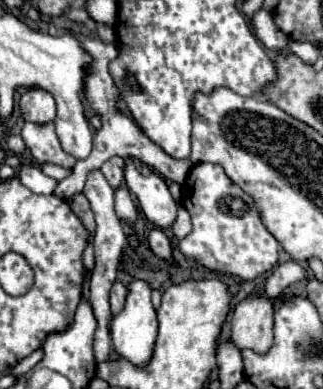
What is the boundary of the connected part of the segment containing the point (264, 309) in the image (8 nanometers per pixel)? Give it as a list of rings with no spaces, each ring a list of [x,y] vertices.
[[[265,295],[245,297],[235,305],[231,339],[239,349],[267,353],[273,343],[273,313],[275,305]]]

